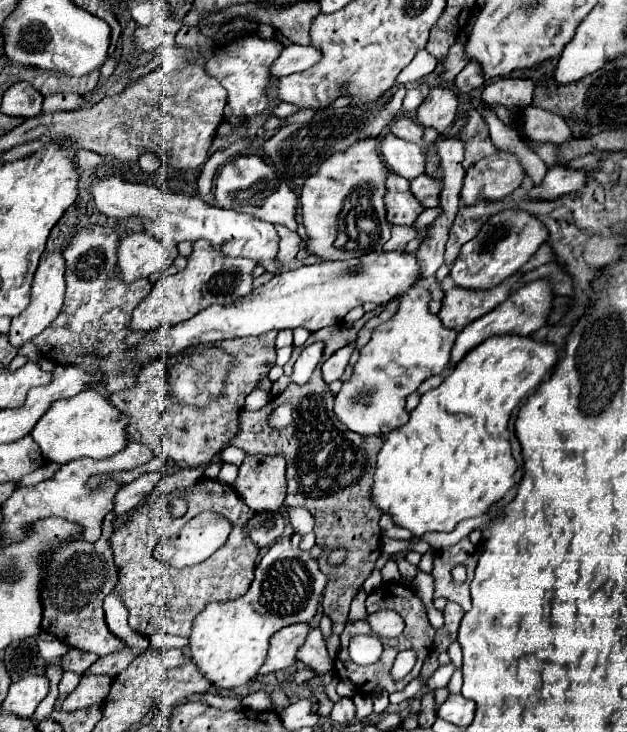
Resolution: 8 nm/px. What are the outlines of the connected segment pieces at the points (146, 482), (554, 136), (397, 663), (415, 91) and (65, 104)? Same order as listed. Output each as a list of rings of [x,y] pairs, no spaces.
[[[145,472],[141,474],[137,480],[125,484],[117,496],[115,496],[115,512],[117,514],[125,514],[129,510],[133,510],[139,502],[145,500],[145,494],[149,494],[153,490],[153,486],[157,486],[161,482],[165,474],[161,472]]]
[[[527,106],[523,110],[523,126],[519,128],[519,134],[535,142],[555,142],[555,144],[563,144],[565,140],[573,140],[575,136],[561,116],[533,106]]]
[[[405,650],[399,653],[394,661],[391,676],[398,681],[404,678],[413,668],[417,660],[414,650]]]
[[[409,88],[409,90],[407,90],[407,96],[405,96],[405,100],[403,100],[403,108],[405,108],[407,112],[415,112],[421,104],[423,104],[423,94],[421,94],[421,90],[419,90],[419,88]]]
[[[53,94],[43,100],[43,112],[55,112],[55,110],[77,110],[85,104],[85,100],[79,94]]]

